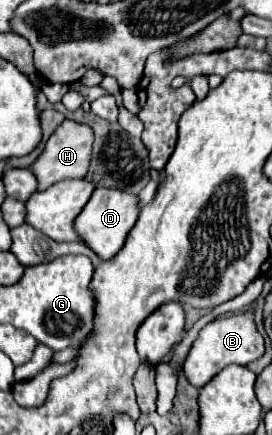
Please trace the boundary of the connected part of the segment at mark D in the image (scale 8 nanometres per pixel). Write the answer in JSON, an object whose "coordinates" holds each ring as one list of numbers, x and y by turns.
{"coordinates":[[94,189,90,201,84,205,84,209,80,211,80,215,76,217,76,233,80,237,80,241,90,247,100,261,112,259,124,245,128,231,134,227,136,219,138,219,138,197,124,193,124,191,112,191,112,189]]}

